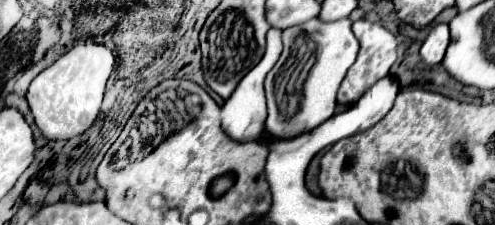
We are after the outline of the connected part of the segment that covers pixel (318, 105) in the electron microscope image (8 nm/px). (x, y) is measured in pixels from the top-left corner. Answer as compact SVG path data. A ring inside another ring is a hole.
M311 18L305 24L299 26L291 26L283 30L283 54L279 58L279 62L275 64L275 68L267 74L265 78L265 92L267 92L267 108L269 108L269 118L267 118L267 132L275 138L295 138L303 132L311 132L313 128L317 128L319 124L323 124L325 120L329 120L335 114L335 106L337 106L337 90L349 70L349 66L355 62L359 52L359 42L355 38L355 34L351 32L351 20L335 20L335 22L321 22L319 18ZM299 46L305 46L305 50L313 50L315 54L315 62L313 68L309 70L309 76L305 80L303 86L303 98L299 104L299 110L295 116L285 118L279 112L279 106L275 102L275 76L281 70L281 66L285 64L285 60L289 58L291 50Z

